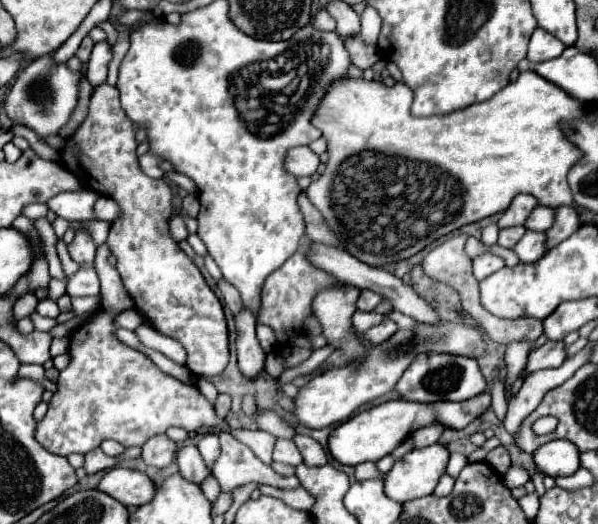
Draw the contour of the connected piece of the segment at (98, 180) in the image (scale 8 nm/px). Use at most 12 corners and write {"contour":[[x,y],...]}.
{"contour":[[93,88],[59,160],[117,202],[107,244],[135,310],[229,364],[223,306],[169,234],[173,190],[137,158],[117,90]]}

